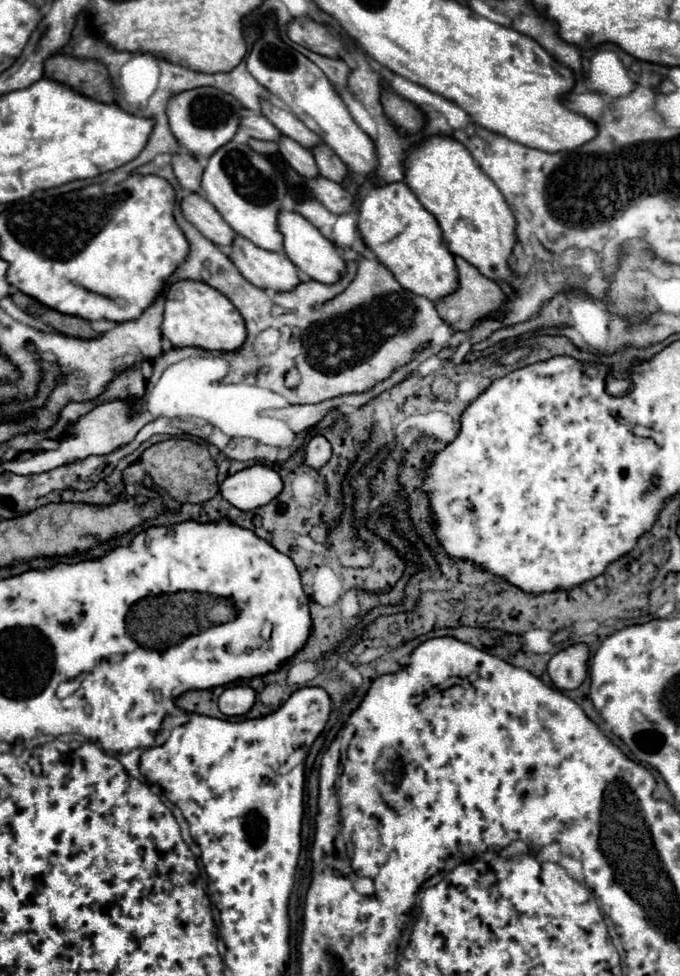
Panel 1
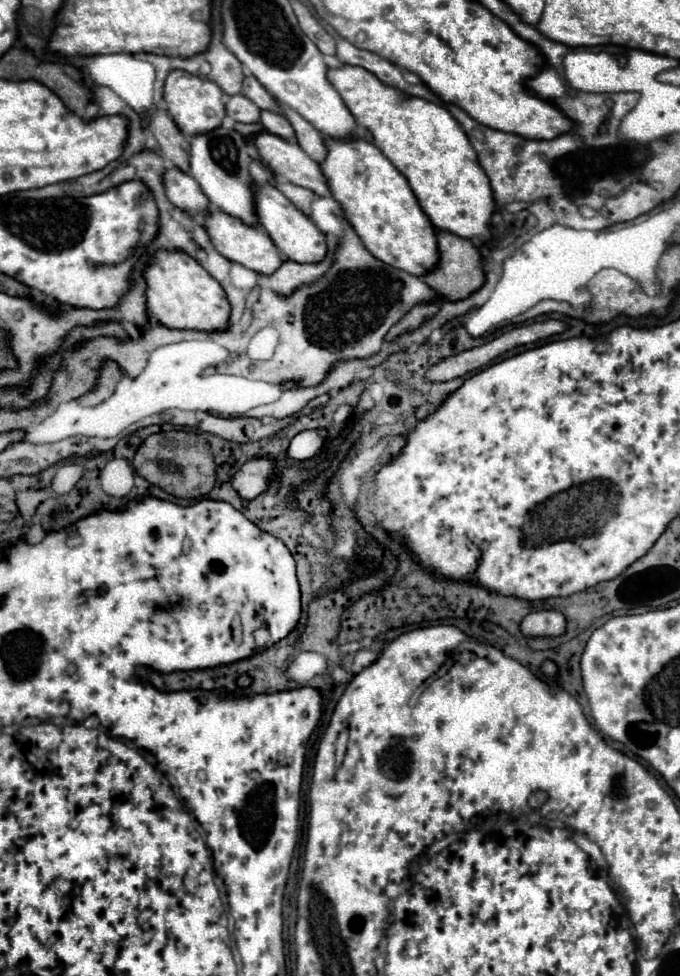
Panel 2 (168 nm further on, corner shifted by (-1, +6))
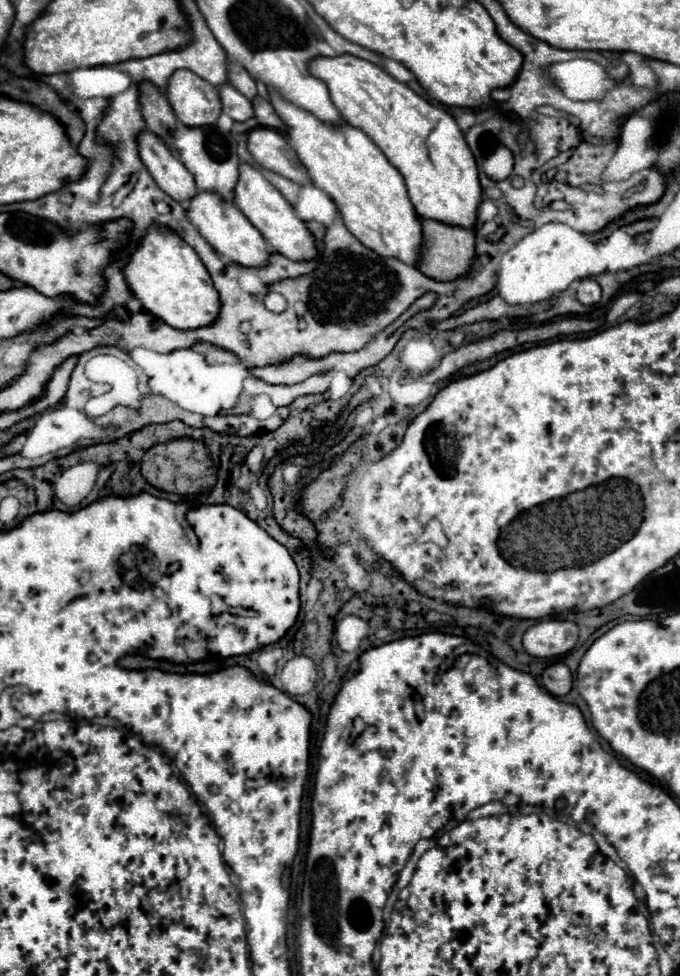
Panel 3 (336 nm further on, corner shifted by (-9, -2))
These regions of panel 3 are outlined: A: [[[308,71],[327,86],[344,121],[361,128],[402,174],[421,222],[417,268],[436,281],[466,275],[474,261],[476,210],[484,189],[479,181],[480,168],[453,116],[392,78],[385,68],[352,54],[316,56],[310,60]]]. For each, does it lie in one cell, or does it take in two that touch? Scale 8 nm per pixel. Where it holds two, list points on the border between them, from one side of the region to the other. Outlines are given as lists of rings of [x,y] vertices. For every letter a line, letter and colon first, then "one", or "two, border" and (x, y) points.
A: two, border (420, 217), (430, 217), (439, 221), (449, 222), (452, 225), (461, 225), (474, 229)

